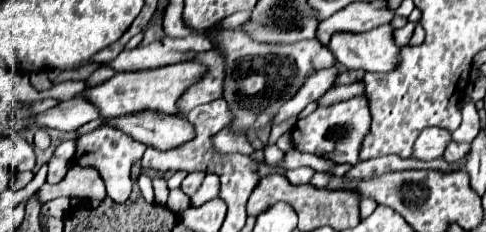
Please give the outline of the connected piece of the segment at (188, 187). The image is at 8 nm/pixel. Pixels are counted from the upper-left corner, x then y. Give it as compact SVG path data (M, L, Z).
M188 173L188 177L182 181L182 191L186 193L186 195L194 195L198 189L200 189L200 185L202 185L202 181L204 181L204 177L206 177L206 173Z

